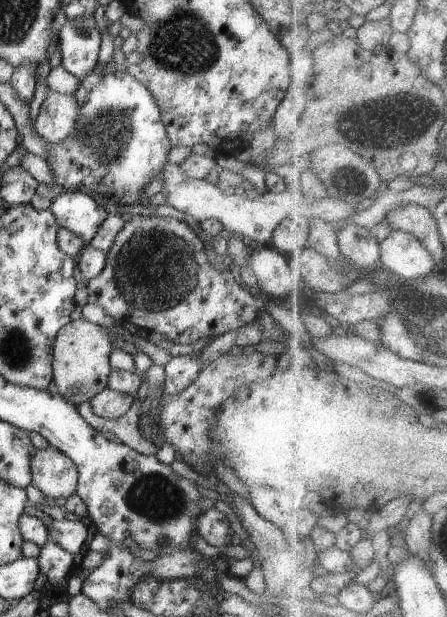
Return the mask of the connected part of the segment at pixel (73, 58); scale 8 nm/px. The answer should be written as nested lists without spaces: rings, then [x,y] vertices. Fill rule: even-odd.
[[[74,18],[74,20],[66,20],[64,26],[58,32],[58,43],[60,45],[60,66],[70,72],[78,79],[82,79],[86,74],[96,70],[99,67],[98,58],[102,44],[102,36],[96,26],[95,18]]]

